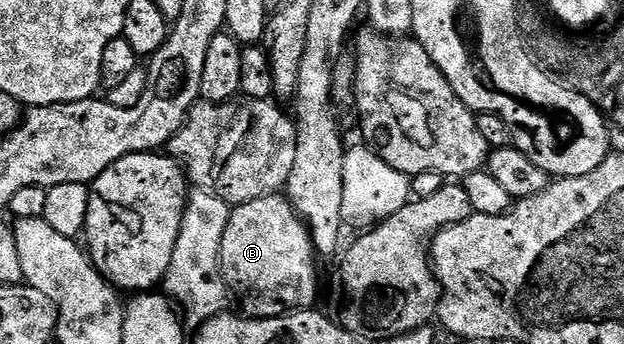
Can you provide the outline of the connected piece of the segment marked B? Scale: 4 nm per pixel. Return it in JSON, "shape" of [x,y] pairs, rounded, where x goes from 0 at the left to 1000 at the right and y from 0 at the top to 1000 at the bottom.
{"shape":[[[442,564],[426,570],[425,576],[412,576],[405,587],[393,587],[391,593],[378,593],[370,608],[370,631],[361,657],[361,692],[354,692],[354,738],[351,741],[351,776],[357,797],[357,811],[364,817],[369,846],[383,869],[388,916],[404,924],[420,924],[425,919],[457,919],[463,907],[476,907],[492,901],[500,892],[498,884],[511,860],[511,791],[505,782],[505,756],[508,759],[508,735],[505,709],[498,698],[498,666],[479,637],[473,619],[473,602],[458,567]]]}

